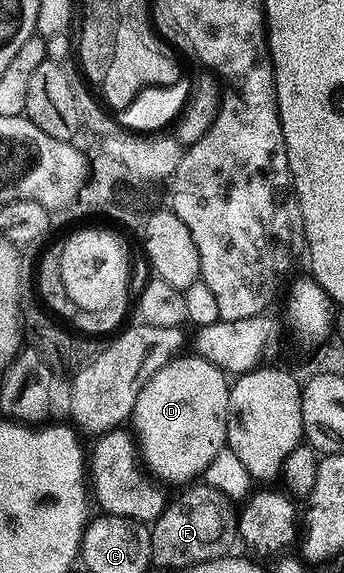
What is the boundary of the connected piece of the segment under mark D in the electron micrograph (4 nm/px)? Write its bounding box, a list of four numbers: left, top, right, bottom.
[131,355,230,482]

